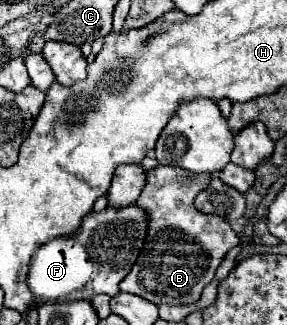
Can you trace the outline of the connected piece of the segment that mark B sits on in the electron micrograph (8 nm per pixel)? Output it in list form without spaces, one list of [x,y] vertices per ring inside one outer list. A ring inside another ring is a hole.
[[[156,166],[146,172],[146,184],[136,200],[148,222],[146,242],[130,274],[120,282],[122,292],[136,294],[156,306],[192,304],[200,298],[204,286],[214,278],[220,260],[240,242],[224,218],[204,214],[194,206],[194,198],[208,184],[210,174],[194,176],[172,166]]]

